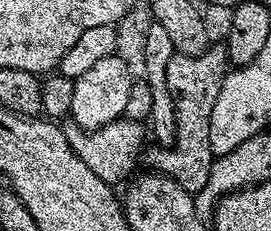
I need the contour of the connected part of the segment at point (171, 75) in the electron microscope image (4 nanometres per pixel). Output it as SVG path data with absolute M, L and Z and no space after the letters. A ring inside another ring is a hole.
M213 43L205 52L197 56L182 56L175 54L170 58L170 64L166 69L166 80L172 96L176 101L177 130L176 139L171 147L153 147L153 152L147 153L148 168L155 170L162 176L168 176L174 182L178 182L187 192L196 193L206 186L210 178L210 166L214 159L210 150L210 113L214 110L214 102L218 99L218 90L222 90L222 82L228 76L230 71L230 61L228 59L228 50L223 43Z

